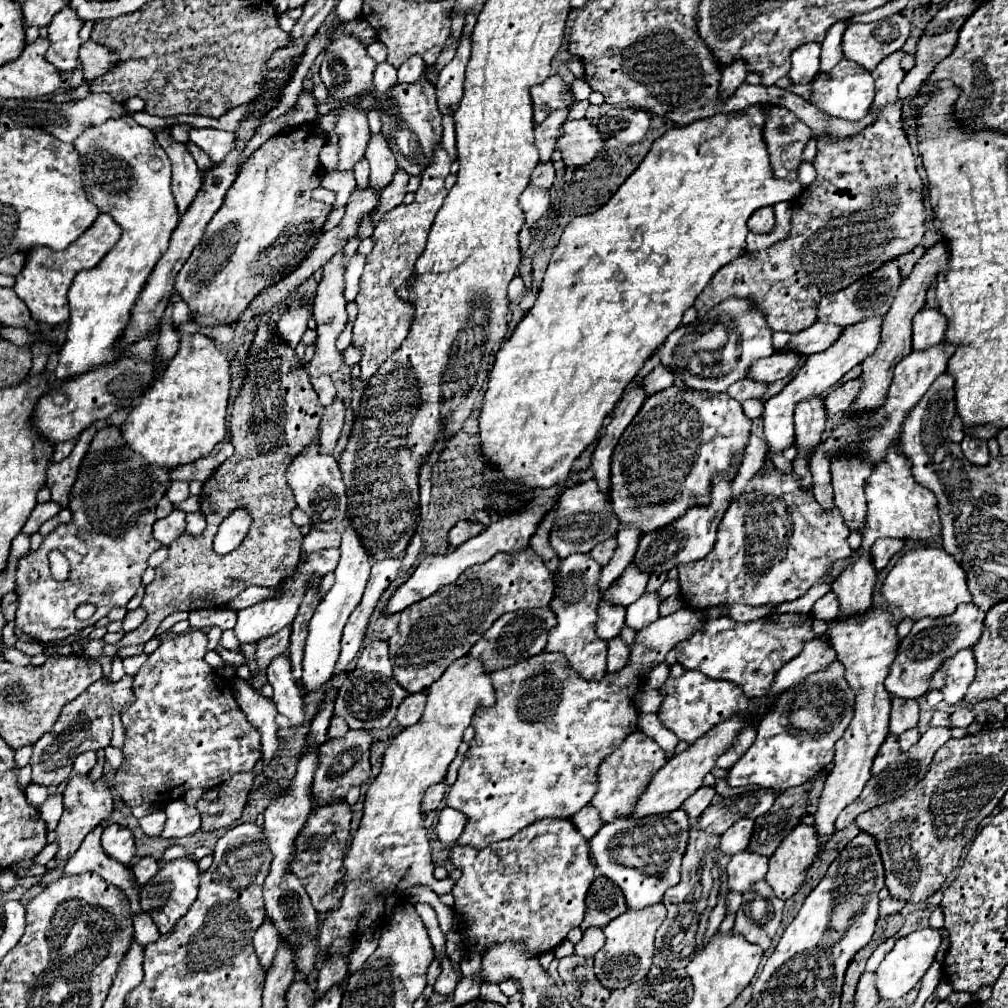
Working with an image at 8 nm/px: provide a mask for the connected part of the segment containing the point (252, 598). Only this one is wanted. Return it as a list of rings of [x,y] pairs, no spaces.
[[[249,586],[245,592],[241,592],[233,602],[231,602],[231,610],[241,610],[245,606],[253,606],[261,600],[267,600],[275,594],[275,588],[261,588],[261,586]]]

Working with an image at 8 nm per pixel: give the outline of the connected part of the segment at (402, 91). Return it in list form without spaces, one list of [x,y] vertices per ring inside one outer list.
[[[423,78],[415,84],[395,84],[383,96],[379,96],[379,104],[383,108],[383,136],[387,136],[389,140],[389,148],[397,158],[397,166],[411,176],[419,176],[429,166],[437,142],[441,142],[443,136],[443,116],[437,108],[433,84],[425,82]]]

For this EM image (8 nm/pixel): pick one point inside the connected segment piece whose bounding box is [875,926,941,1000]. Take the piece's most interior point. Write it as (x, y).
(903, 966)

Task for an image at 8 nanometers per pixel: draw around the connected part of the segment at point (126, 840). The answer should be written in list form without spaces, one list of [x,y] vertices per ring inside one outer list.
[[[117,824],[105,826],[101,844],[103,844],[103,850],[107,852],[107,856],[111,856],[113,860],[117,860],[121,864],[129,864],[129,860],[135,854],[133,834],[127,828],[117,826]]]

